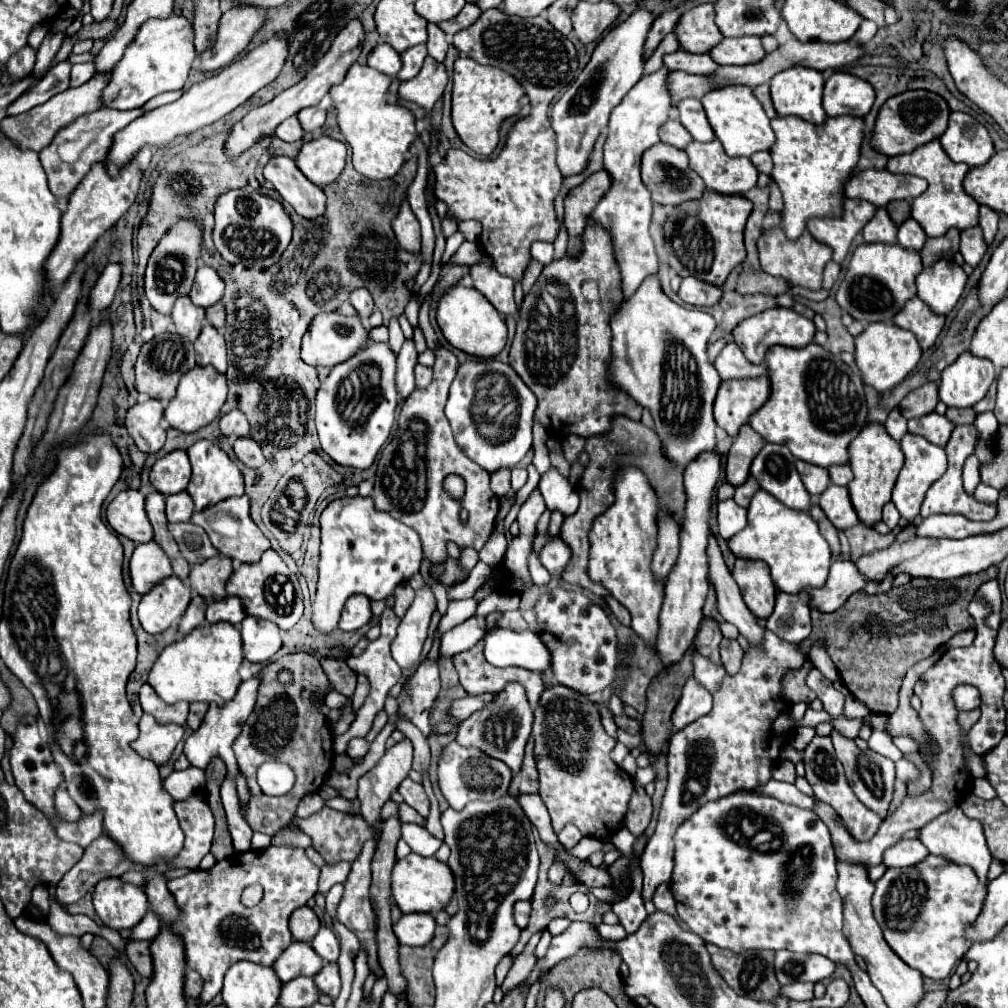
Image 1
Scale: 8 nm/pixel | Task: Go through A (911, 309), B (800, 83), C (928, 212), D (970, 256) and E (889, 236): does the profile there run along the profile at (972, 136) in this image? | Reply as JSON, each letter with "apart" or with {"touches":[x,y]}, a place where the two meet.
{"A":"apart","B":"apart","C":{"touches":[949,156]},"D":"apart","E":"apart"}

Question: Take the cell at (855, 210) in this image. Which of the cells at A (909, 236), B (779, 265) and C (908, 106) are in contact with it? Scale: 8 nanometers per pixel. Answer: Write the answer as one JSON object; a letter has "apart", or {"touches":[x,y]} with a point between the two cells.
{"A":"apart","B":{"touches":[821,243]},"C":"apart"}

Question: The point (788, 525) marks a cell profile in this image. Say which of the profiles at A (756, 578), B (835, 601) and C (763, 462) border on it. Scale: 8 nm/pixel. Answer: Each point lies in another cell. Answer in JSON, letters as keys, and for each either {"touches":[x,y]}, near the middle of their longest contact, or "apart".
{"A":{"touches":[766,564]},"B":{"touches":[824,583]},"C":{"touches":[782,502]}}

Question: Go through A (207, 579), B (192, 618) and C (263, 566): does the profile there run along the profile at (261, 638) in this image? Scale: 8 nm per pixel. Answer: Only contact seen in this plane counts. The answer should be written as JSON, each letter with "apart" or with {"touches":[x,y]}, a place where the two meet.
{"A":"apart","B":"apart","C":{"touches":[265,619]}}

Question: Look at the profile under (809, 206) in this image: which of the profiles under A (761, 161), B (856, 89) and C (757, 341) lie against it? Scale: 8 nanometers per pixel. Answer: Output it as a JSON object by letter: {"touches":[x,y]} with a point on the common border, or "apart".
{"A":{"touches":[772,161]},"B":{"touches":[845,114]},"C":"apart"}

